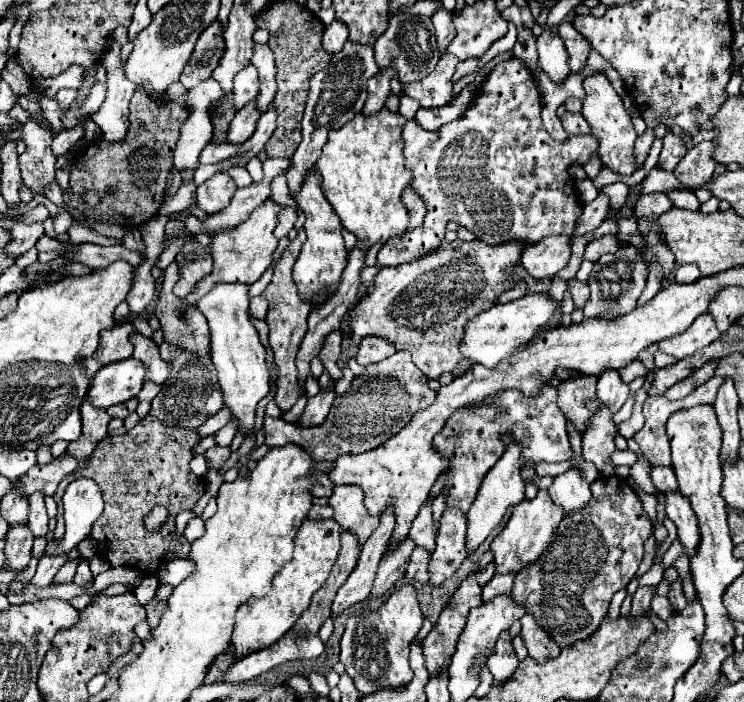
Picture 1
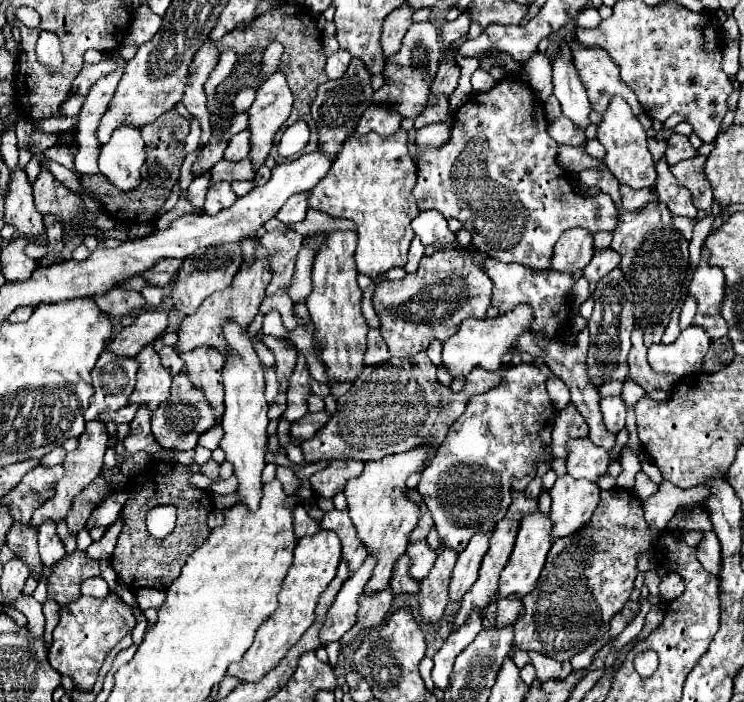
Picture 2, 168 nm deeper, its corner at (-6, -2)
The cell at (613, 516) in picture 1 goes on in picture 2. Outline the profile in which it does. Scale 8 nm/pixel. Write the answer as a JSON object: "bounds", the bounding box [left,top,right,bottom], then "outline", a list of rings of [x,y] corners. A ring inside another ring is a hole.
{"bounds":[514,487,656,661],"outline":[[[622,487],[600,491],[600,503],[590,523],[574,535],[560,537],[552,543],[536,589],[522,597],[524,611],[516,621],[514,645],[524,651],[540,651],[544,655],[552,655],[552,659],[566,661],[598,641],[610,629],[612,615],[624,607],[634,589],[634,579],[638,575],[638,557],[654,549],[654,543],[656,537],[644,521],[642,501],[638,495]]]}

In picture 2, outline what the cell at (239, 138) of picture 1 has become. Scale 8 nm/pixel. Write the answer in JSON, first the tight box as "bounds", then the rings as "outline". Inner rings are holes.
{"bounds":[224,129,250,161],"outline":[[[244,129],[240,133],[236,133],[230,141],[228,141],[228,147],[224,151],[224,157],[228,161],[240,161],[244,159],[246,155],[250,153],[250,131]]]}

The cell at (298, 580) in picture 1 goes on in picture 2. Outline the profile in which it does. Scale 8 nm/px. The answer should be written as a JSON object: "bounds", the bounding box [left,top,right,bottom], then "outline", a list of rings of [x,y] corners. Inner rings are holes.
{"bounds":[228,531,342,681],"outline":[[[318,531],[316,535],[302,537],[294,549],[294,563],[288,569],[284,587],[280,589],[280,607],[258,627],[252,647],[246,655],[228,667],[228,675],[242,681],[256,681],[260,675],[266,675],[280,659],[286,655],[304,635],[304,631],[314,623],[314,609],[328,587],[336,577],[336,567],[342,557],[342,543],[334,531]]]}

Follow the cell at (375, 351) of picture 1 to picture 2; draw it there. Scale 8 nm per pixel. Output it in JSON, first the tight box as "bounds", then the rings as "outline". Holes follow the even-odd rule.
{"bounds":[364,329,392,365],"outline":[[[370,329],[368,331],[368,345],[366,345],[366,353],[364,353],[364,363],[366,365],[376,365],[376,363],[384,363],[388,361],[392,355],[388,351],[388,345],[384,343],[382,335],[378,329]]]}

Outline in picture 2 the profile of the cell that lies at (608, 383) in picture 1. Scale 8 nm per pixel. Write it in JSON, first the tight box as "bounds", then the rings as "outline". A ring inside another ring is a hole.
{"bounds":[600,395,626,433],"outline":[[[614,395],[614,397],[604,397],[600,401],[600,411],[604,415],[604,423],[612,433],[618,433],[620,429],[624,429],[624,421],[626,421],[626,403],[622,399],[622,395]]]}

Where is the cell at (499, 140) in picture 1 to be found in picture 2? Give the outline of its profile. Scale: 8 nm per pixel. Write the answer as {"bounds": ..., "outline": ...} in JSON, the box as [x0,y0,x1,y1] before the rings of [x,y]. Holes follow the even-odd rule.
{"bounds":[414,79,618,269],"outline":[[[502,79],[498,81],[490,91],[486,93],[474,93],[460,109],[458,109],[458,121],[452,127],[452,135],[450,139],[440,145],[440,147],[424,147],[414,143],[416,147],[416,167],[418,167],[418,181],[414,187],[414,197],[418,201],[420,209],[438,209],[444,217],[454,217],[458,221],[462,221],[462,225],[472,233],[472,245],[486,253],[492,259],[498,259],[502,263],[520,263],[532,269],[548,269],[548,259],[552,257],[552,247],[558,241],[558,237],[572,229],[572,227],[582,227],[588,231],[614,231],[616,223],[618,223],[618,213],[614,207],[614,201],[608,197],[608,194],[600,193],[596,197],[588,197],[588,195],[580,195],[574,191],[570,177],[564,175],[564,171],[558,167],[556,163],[556,141],[548,135],[548,121],[544,117],[544,103],[540,99],[536,99],[534,91],[520,79]]]}

